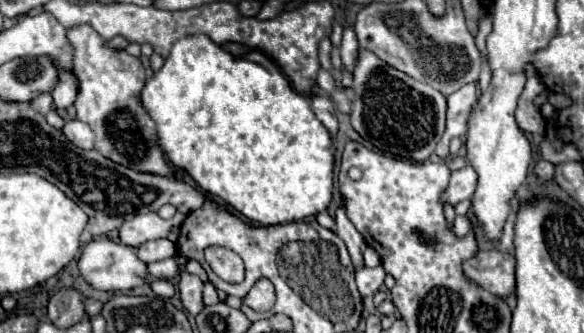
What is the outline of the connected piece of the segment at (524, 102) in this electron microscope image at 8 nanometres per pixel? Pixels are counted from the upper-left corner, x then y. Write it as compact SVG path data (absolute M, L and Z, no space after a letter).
M533 74L527 80L527 86L519 98L519 106L517 106L517 124L521 130L529 132L529 134L539 134L545 136L545 118L541 114L541 110L535 104L535 98L545 90L545 86L541 84L539 76Z

